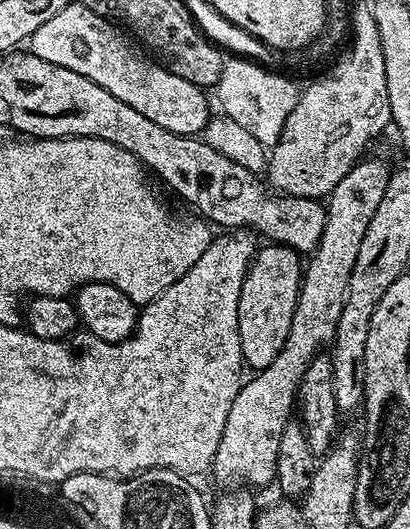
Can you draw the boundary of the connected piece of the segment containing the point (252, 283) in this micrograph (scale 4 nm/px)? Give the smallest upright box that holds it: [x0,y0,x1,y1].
[237,244,301,372]

